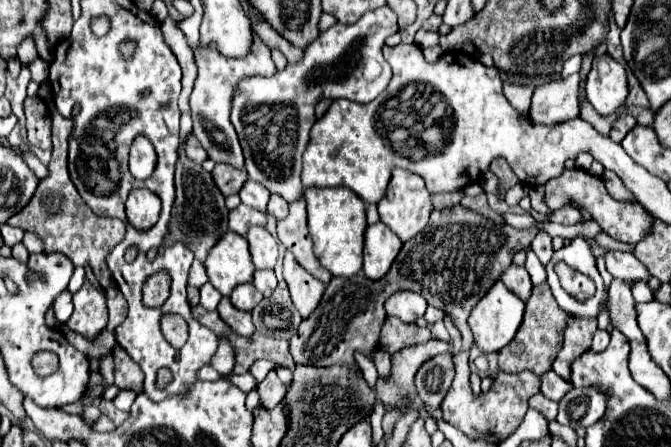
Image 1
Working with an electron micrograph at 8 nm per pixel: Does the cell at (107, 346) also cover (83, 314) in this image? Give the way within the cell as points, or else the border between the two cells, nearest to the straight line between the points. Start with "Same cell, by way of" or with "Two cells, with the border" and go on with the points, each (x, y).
Two cells, with the border (65, 324), (67, 329), (70, 329), (73, 333), (82, 334), (82, 336), (89, 339), (94, 339), (106, 328)

